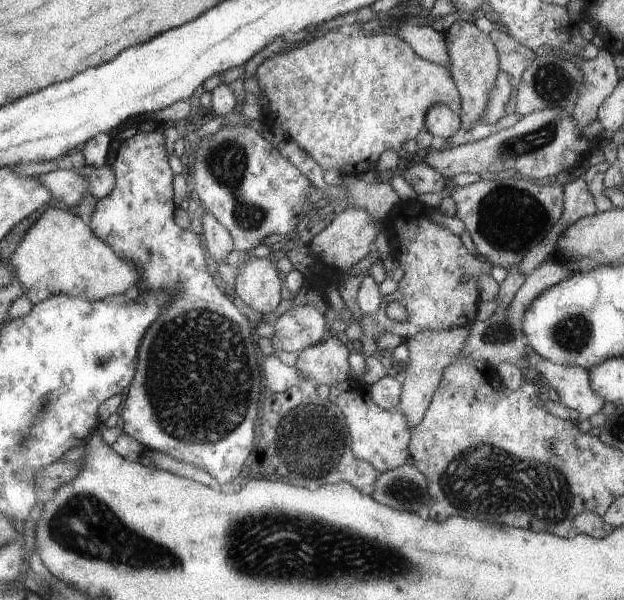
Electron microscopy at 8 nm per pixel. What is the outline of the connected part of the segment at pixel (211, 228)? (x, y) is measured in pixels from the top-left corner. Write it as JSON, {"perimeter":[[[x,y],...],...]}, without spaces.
{"perimeter":[[[208,211],[204,213],[196,226],[202,238],[205,239],[205,251],[210,255],[213,263],[224,262],[226,255],[233,249],[233,241],[229,231],[220,225]]]}

